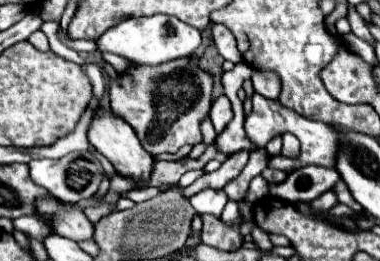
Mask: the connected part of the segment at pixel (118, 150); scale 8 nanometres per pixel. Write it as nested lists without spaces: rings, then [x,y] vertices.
[[[99,107],[93,111],[93,119],[91,119],[91,125],[87,129],[87,139],[101,155],[105,155],[111,161],[111,165],[115,167],[115,171],[119,175],[133,177],[133,179],[137,179],[137,183],[141,187],[147,187],[145,183],[149,181],[149,175],[151,175],[153,157],[145,155],[145,149],[141,147],[135,131],[129,127],[129,123],[125,123],[123,119],[117,119],[113,115],[113,111],[105,111]]]

